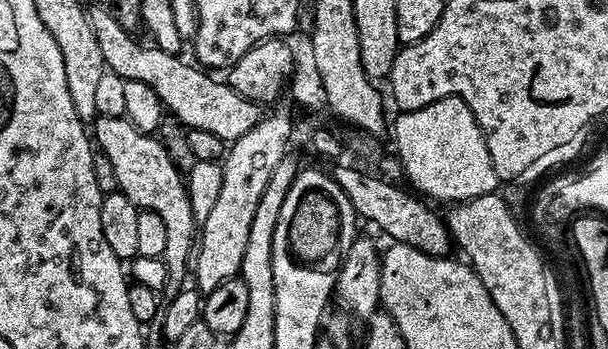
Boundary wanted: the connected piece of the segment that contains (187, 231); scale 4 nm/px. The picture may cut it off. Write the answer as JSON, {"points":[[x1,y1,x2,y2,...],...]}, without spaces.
{"points":[[110,153,107,157,114,157,114,161,118,161,118,172,115,176,119,192,130,193,127,198,129,200,134,197,134,205,142,201,141,210,145,210,148,205,154,205,150,212,158,209,155,214,162,213,160,219,165,227,165,247,161,259,165,263,167,277,174,277,174,285,184,287,190,275,190,260,196,241,198,219,191,206,187,182,181,170,175,167,173,159,166,161,167,155,168,153]]}

